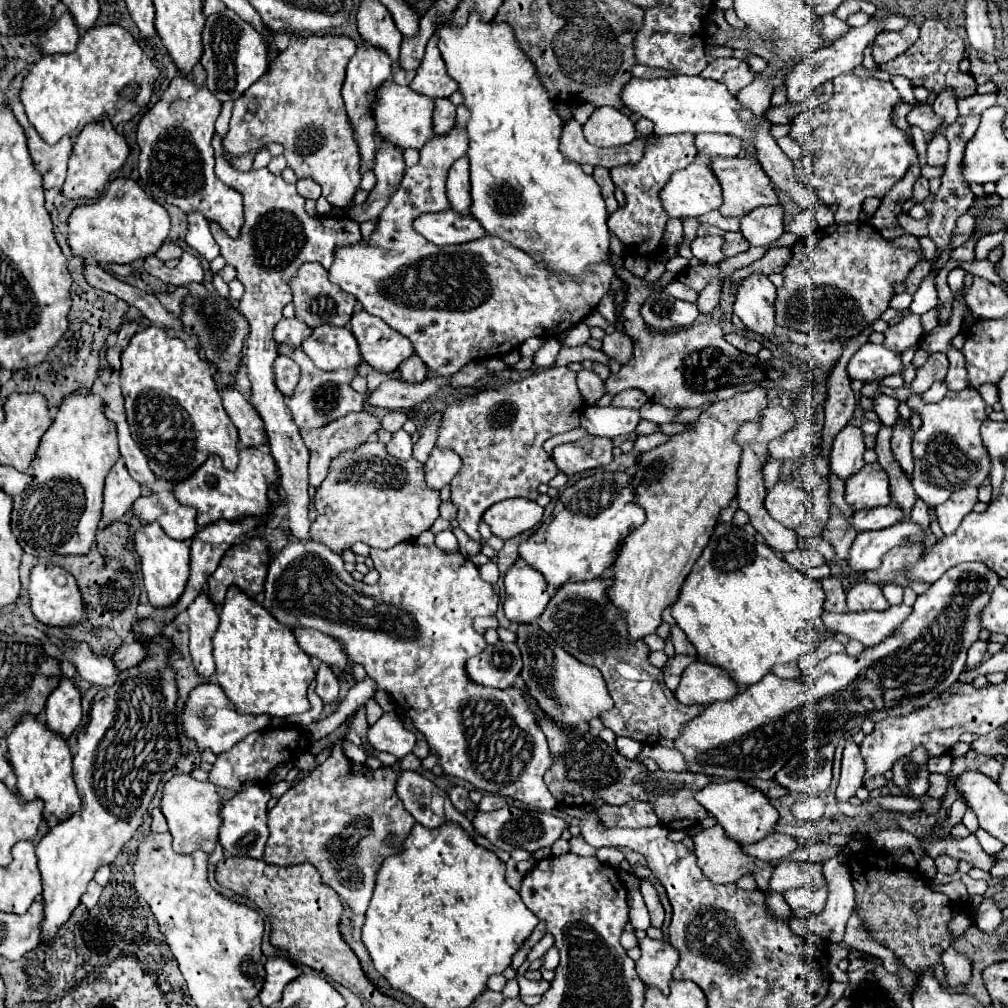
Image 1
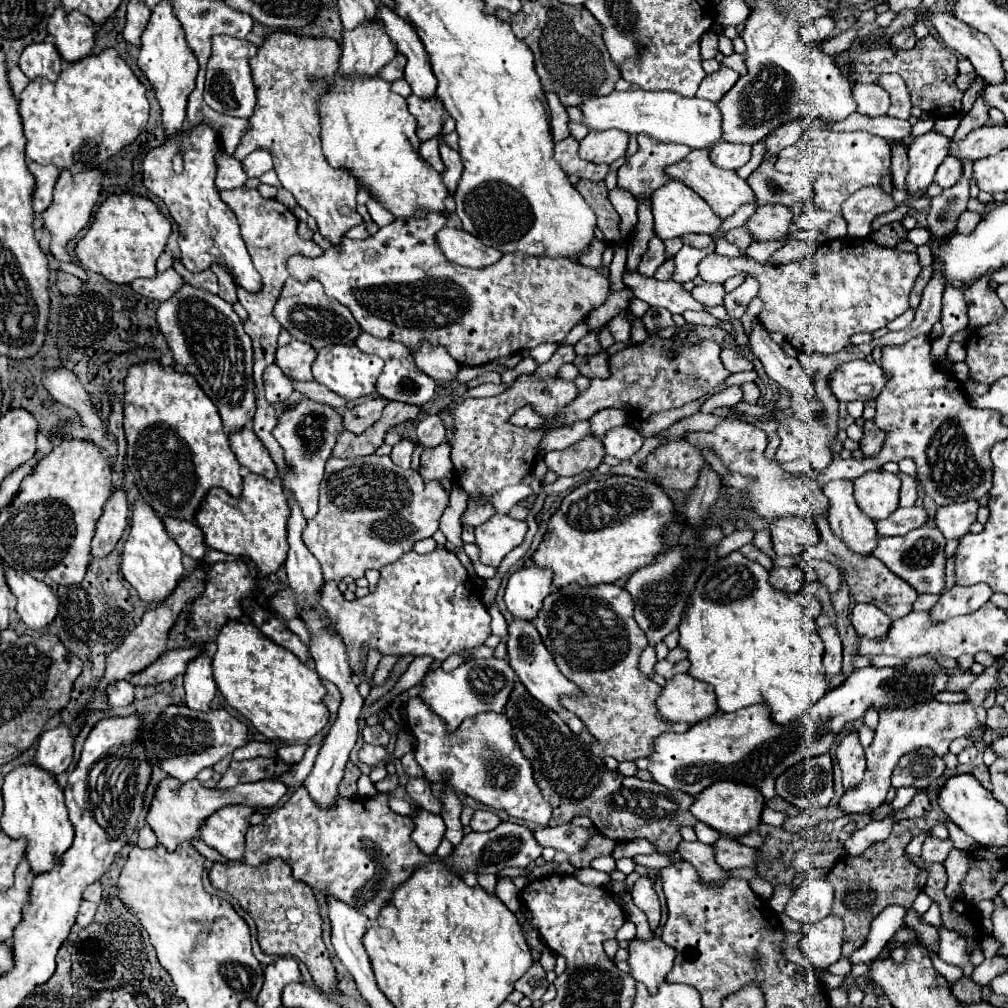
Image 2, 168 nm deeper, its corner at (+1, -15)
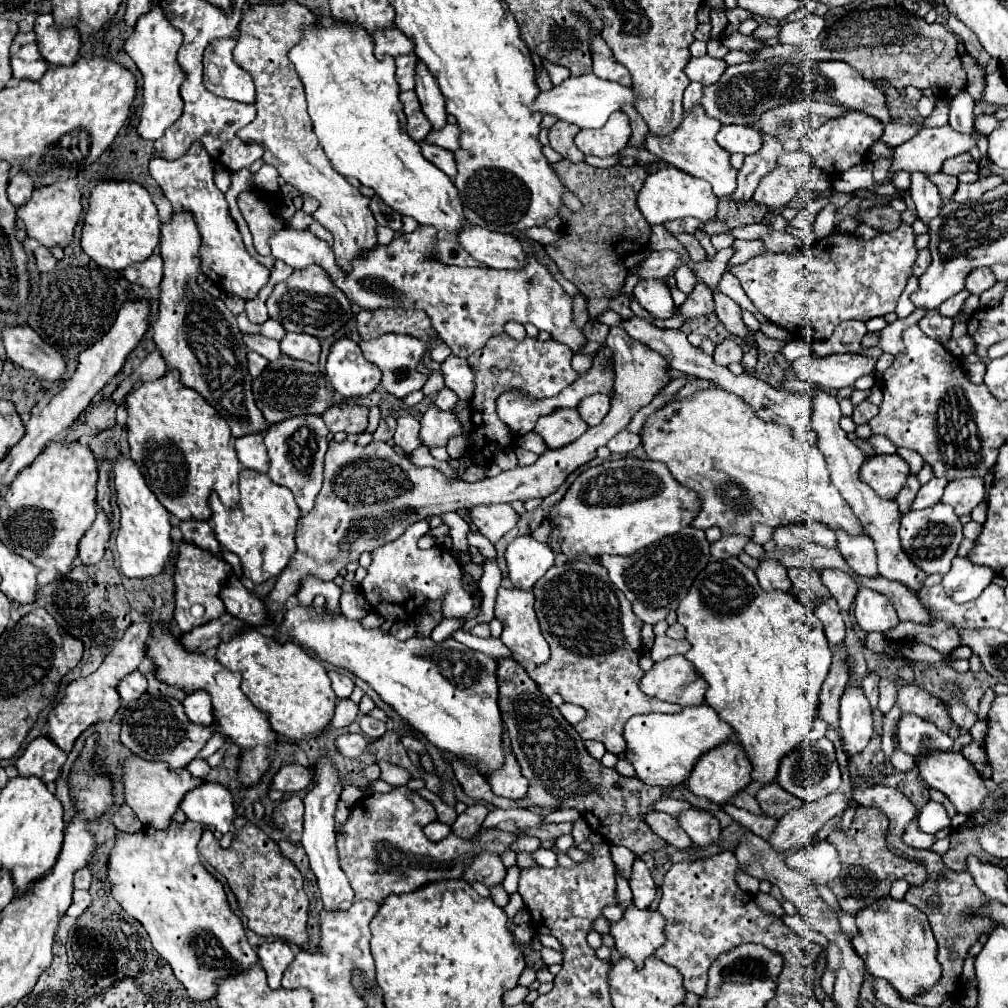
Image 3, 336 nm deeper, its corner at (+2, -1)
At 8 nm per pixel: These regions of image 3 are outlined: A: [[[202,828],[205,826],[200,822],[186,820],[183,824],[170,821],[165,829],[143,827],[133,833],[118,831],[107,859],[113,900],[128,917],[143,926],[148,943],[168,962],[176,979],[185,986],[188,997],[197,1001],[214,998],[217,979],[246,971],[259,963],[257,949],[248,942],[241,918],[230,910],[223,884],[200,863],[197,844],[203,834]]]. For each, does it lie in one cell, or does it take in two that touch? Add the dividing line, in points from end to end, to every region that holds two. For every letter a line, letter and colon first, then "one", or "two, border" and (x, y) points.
A: one

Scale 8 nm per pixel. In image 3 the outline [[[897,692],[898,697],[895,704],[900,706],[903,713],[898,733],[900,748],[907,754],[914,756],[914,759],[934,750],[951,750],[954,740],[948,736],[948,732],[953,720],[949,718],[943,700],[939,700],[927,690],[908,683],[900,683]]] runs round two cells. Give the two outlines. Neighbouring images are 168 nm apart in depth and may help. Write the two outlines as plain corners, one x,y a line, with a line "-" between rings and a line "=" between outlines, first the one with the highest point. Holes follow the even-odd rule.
900,683
897,692
898,697
895,704
900,706
902,713
912,713
926,718
939,726
940,730
949,732
953,720
949,718
943,700
939,700
927,690
908,683
=
912,713
902,714
898,736
900,748
914,759
934,750
951,750
954,742
939,726

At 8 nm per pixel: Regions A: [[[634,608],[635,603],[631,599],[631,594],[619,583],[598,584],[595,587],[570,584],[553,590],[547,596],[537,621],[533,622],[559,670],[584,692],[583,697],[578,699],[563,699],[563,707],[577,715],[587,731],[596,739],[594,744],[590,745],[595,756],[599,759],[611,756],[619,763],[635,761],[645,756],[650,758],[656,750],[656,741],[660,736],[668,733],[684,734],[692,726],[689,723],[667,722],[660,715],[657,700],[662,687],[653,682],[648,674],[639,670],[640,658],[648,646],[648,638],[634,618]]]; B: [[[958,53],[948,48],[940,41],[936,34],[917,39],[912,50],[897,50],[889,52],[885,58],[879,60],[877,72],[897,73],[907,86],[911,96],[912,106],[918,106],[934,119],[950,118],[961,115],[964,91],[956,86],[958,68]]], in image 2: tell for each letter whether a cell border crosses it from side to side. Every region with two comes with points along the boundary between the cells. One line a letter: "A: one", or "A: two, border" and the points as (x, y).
A: one
B: one

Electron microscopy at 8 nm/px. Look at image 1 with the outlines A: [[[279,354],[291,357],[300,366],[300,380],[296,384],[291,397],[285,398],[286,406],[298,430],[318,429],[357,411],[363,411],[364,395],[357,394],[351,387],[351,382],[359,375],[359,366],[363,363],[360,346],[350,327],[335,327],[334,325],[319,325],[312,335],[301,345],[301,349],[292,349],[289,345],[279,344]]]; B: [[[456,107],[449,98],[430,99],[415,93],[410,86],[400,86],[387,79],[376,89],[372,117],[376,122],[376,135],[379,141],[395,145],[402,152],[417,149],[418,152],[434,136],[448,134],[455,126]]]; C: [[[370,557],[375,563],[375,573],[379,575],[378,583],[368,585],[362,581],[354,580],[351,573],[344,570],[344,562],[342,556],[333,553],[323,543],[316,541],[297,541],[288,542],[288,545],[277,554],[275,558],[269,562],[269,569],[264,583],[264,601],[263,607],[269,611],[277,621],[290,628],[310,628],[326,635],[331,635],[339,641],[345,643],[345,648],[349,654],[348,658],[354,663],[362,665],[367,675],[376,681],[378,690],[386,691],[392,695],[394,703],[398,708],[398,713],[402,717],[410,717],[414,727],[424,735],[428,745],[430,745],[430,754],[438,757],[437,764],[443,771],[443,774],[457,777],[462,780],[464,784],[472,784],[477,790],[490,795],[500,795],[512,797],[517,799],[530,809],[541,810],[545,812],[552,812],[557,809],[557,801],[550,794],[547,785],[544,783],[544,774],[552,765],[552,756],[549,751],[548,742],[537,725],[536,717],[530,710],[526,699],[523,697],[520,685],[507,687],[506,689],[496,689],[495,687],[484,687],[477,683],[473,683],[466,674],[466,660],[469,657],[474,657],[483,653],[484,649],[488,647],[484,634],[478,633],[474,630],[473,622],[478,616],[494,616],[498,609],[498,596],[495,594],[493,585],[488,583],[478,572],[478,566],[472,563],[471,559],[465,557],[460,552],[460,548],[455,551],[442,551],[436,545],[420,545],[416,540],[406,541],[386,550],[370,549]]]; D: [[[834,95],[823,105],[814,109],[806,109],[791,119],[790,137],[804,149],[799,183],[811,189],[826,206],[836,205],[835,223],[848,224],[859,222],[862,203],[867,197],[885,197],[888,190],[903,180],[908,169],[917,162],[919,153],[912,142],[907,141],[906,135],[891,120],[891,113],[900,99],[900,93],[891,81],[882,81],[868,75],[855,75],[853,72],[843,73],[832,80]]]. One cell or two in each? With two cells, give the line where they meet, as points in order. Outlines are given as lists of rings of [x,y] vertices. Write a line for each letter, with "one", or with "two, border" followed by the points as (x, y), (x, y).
A: two, border (301, 348), (321, 370), (357, 369)
B: two, border (434, 100), (431, 119), (431, 129), (434, 135)
C: one
D: one

